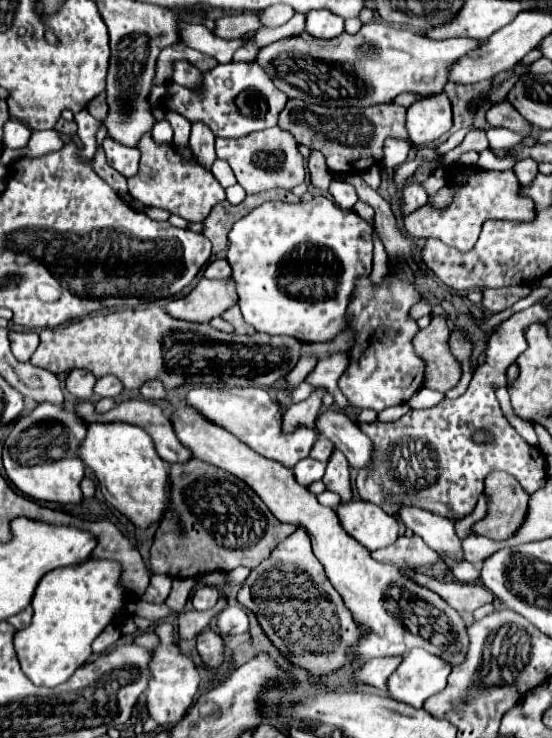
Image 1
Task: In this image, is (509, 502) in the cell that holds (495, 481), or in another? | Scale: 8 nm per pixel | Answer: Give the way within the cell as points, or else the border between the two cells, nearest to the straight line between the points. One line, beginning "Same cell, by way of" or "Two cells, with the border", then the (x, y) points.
Same cell, by way of (502, 492)

